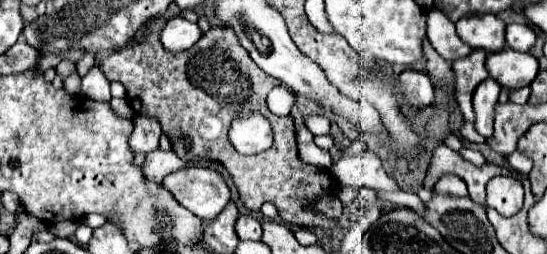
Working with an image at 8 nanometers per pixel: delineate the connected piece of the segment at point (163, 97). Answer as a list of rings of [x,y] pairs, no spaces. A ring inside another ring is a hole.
[[[155,18],[145,26],[145,34],[129,46],[107,56],[99,68],[107,80],[117,80],[127,90],[127,100],[137,114],[157,116],[163,132],[169,136],[173,150],[185,162],[219,160],[235,180],[243,204],[257,212],[263,202],[273,202],[279,216],[295,226],[329,230],[337,218],[327,218],[313,210],[319,198],[335,196],[337,180],[317,166],[301,162],[295,142],[295,120],[291,116],[279,118],[267,108],[267,94],[279,84],[273,76],[259,70],[247,50],[241,46],[237,34],[229,26],[215,26],[207,30],[201,40],[185,52],[169,52],[161,44],[161,30],[165,18]],[[245,112],[263,114],[273,128],[273,146],[259,154],[239,154],[229,142],[229,128],[233,120]]]

